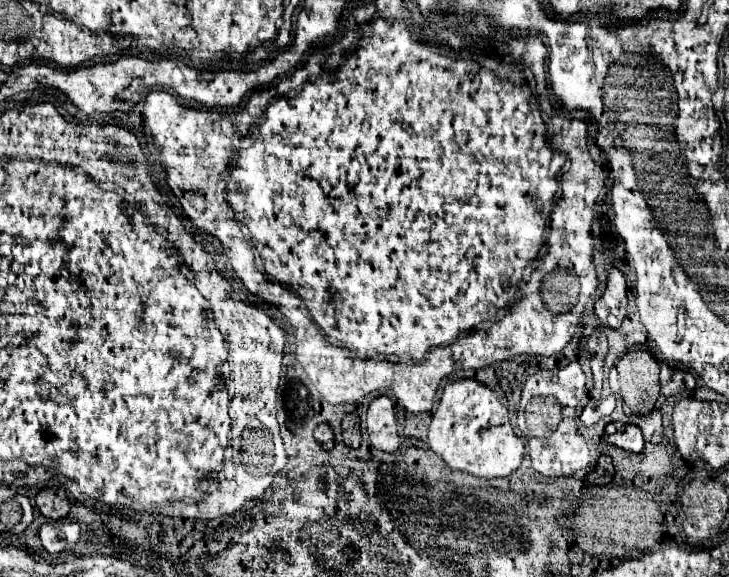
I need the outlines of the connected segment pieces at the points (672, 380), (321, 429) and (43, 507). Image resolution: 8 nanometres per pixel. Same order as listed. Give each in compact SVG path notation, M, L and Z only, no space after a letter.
M660 362L659 365L661 393L668 398L683 391L685 389L684 372L671 369L663 362Z
M318 424L318 428L314 430L314 438L324 450L334 448L334 432L332 432L332 428L328 424Z
M48 486L48 488L40 490L36 494L36 506L38 506L40 514L46 516L48 520L62 520L70 510L66 492L58 486Z

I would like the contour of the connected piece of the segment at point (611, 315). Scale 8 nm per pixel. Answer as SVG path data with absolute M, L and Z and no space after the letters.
M620 270L608 272L608 284L602 298L596 300L596 316L610 328L618 328L626 316L626 280Z

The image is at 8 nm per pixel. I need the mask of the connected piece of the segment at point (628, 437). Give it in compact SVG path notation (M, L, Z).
M614 422L616 430L612 434L606 434L606 440L622 450L628 450L628 452L642 452L644 450L644 438L642 438L642 432L638 426L634 424L620 424L620 422Z

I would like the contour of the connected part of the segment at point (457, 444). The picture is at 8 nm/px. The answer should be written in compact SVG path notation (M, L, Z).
M476 380L450 382L444 388L442 400L432 416L428 428L428 442L452 470L462 470L478 478L504 478L510 476L524 458L524 442L514 434L510 420L504 416L502 424L494 424L494 414L508 414L496 394Z

